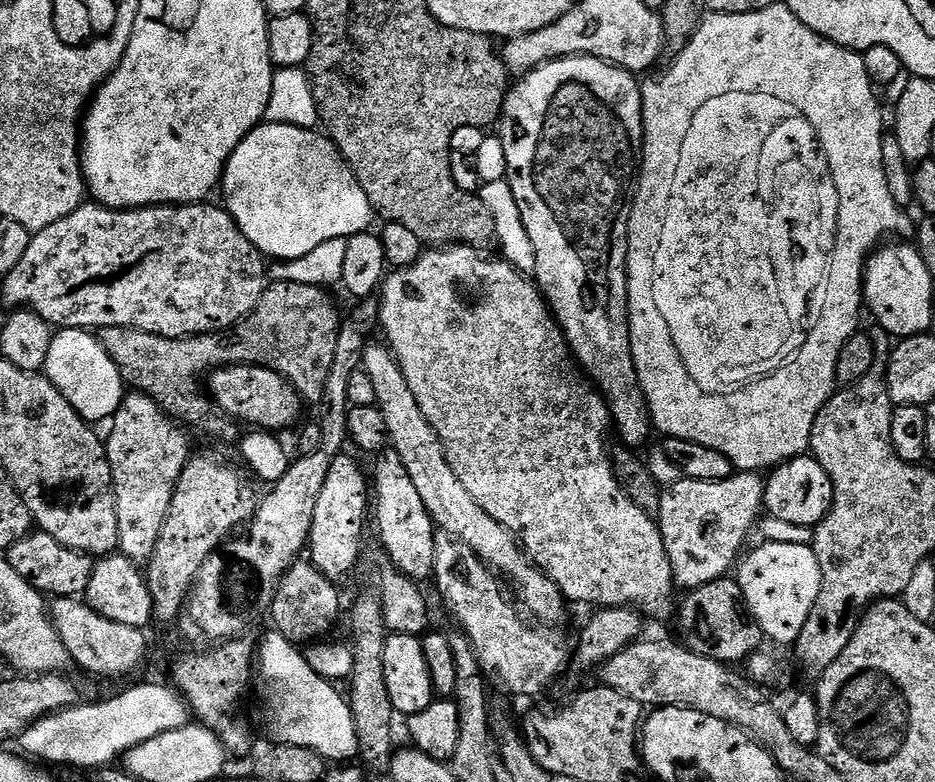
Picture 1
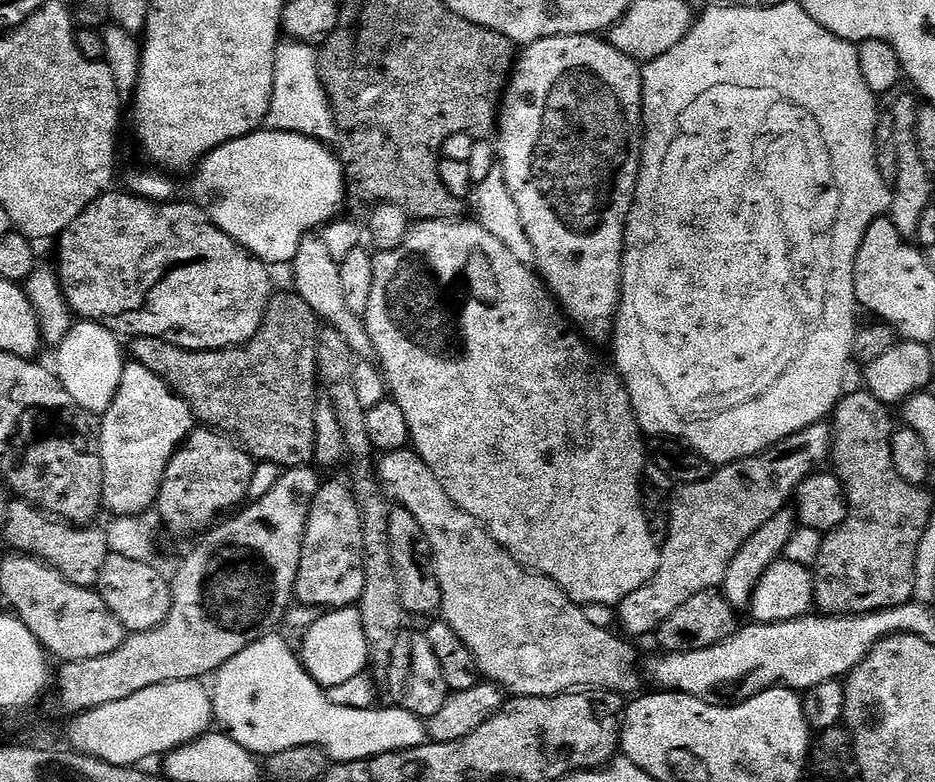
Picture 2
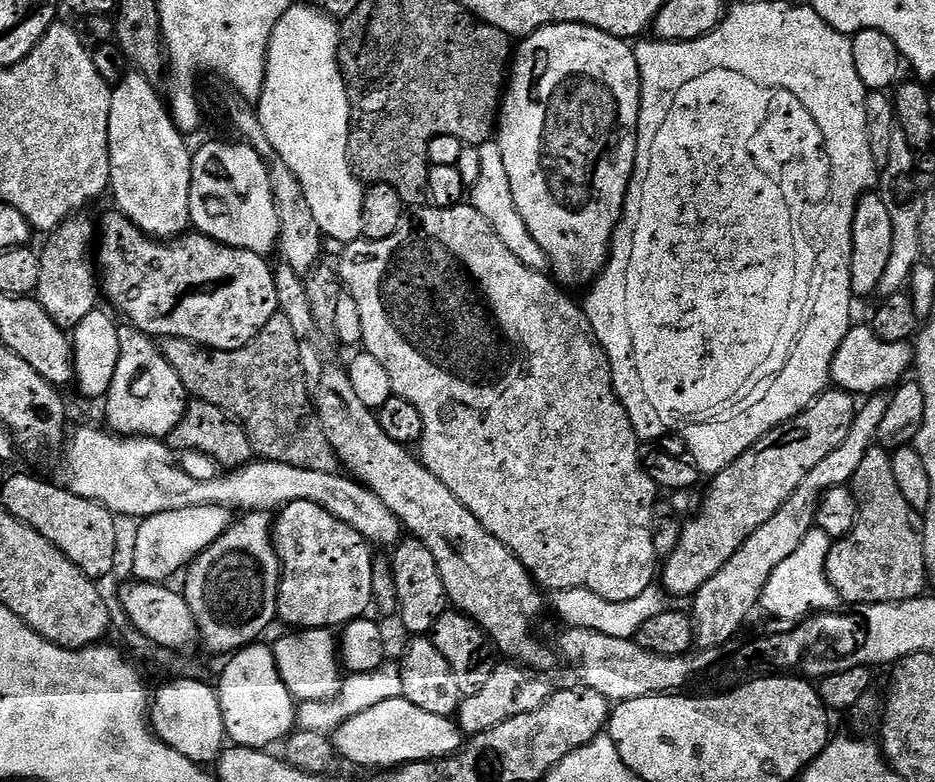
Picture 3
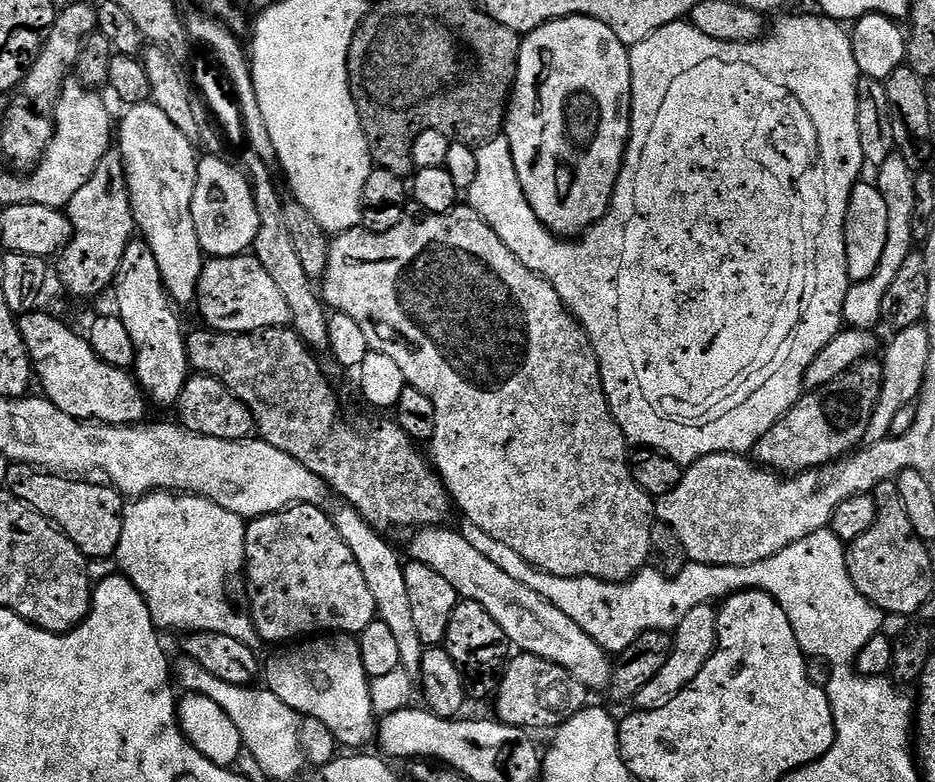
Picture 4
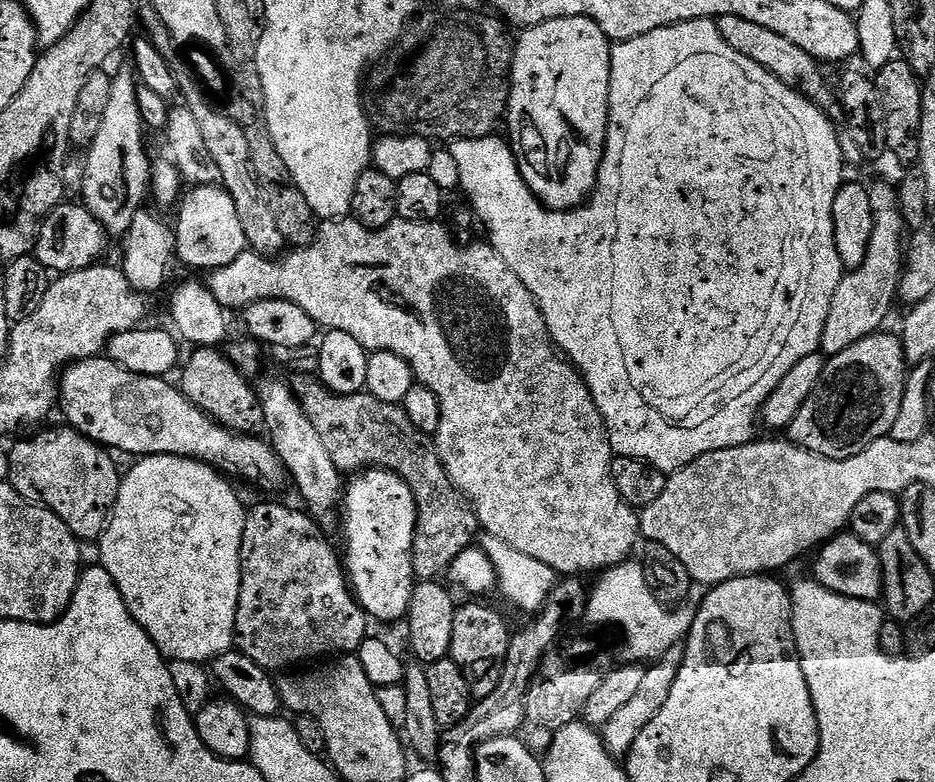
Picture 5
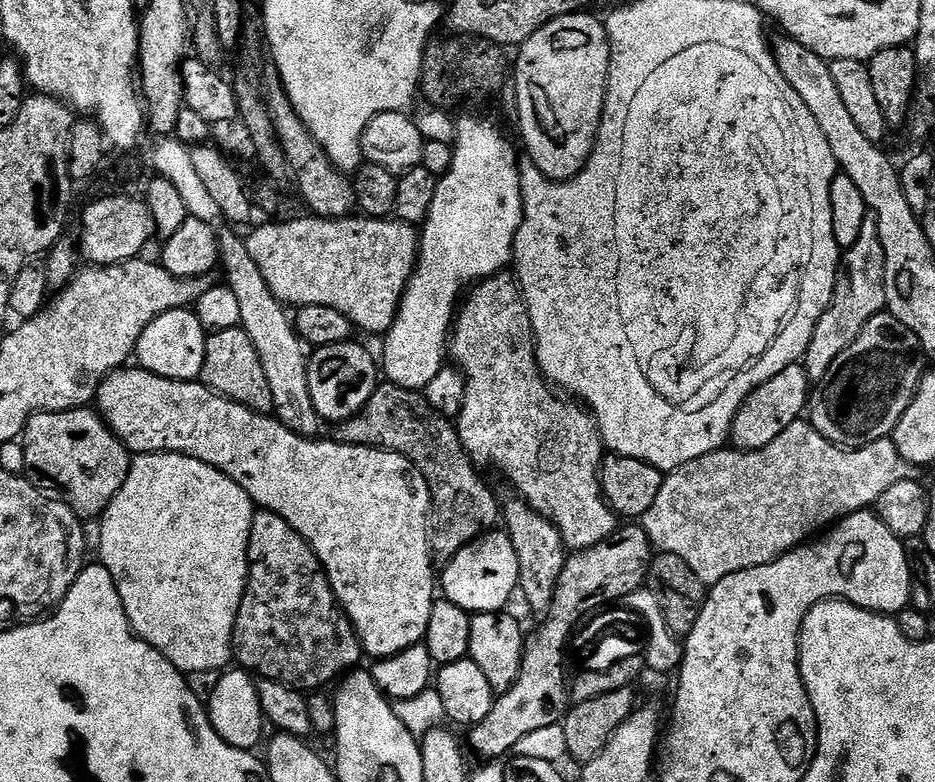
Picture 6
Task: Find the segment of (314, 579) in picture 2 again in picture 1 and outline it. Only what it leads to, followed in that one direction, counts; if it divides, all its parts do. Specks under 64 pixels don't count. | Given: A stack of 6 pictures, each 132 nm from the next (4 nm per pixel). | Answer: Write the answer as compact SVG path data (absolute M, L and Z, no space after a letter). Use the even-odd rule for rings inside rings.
M341 454L330 462L330 472L326 474L326 482L322 486L322 494L318 494L318 506L314 506L312 529L308 535L307 547L312 548L310 562L324 577L333 582L341 582L356 568L360 554L360 539L364 536L364 519L370 516L370 482L364 478L360 464L349 454Z

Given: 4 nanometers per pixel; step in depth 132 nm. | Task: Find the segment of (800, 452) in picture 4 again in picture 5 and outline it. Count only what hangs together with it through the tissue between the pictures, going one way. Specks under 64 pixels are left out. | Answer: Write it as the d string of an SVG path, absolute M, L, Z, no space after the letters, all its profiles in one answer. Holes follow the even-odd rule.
M881 330L854 342L854 346L842 350L824 365L815 401L821 430L834 443L841 444L848 454L855 454L885 439L891 433L894 422L898 422L909 379L910 361L899 335L891 336L888 330Z

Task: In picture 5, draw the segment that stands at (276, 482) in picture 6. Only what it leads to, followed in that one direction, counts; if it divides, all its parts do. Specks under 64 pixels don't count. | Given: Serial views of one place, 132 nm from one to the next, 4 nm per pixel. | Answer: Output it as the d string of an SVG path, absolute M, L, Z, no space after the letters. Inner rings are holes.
M101 354L69 364L59 381L62 412L64 408L68 419L65 421L109 450L129 452L132 458L187 456L205 462L221 460L232 468L241 468L248 476L272 476L282 468L281 457L267 439L233 432L203 412L173 381L171 384L171 379L136 374ZM387 468L367 469L353 480L356 481L347 485L346 495L342 500L342 528L344 524L344 536L348 539L346 571L350 577L350 586L373 621L403 621L412 607L412 595L416 593L418 583L414 559L418 531L417 493L413 485L399 472Z

